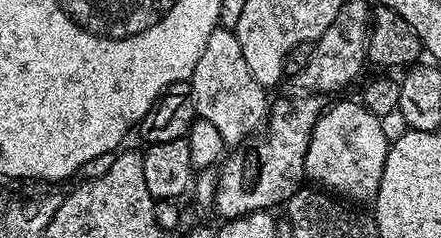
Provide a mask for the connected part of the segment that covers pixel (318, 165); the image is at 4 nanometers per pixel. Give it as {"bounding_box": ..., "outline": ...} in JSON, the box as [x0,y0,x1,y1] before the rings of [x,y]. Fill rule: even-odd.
{"bounding_box":[306,101,388,204],"outline":[[[361,101],[327,106],[316,121],[308,141],[306,179],[335,196],[343,197],[351,204],[373,204],[378,197],[388,150],[388,140],[381,123],[381,118],[372,114]]]}

